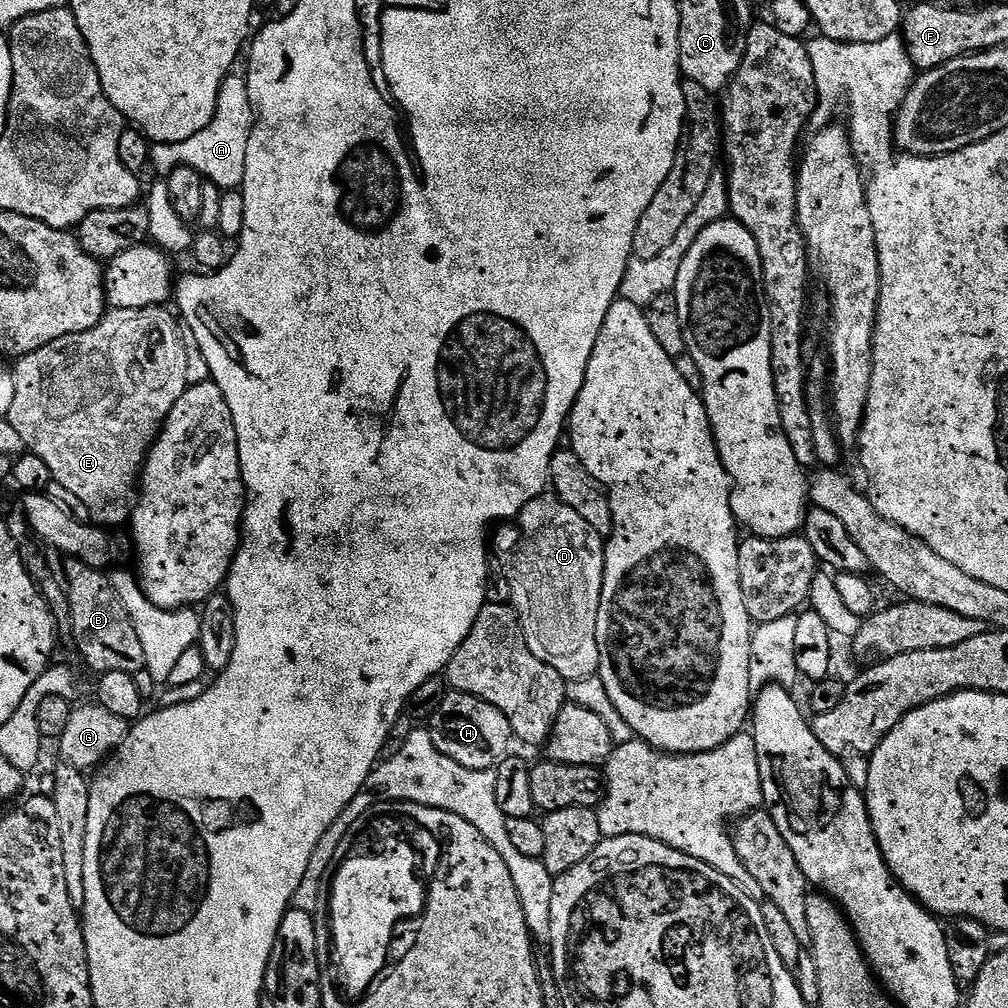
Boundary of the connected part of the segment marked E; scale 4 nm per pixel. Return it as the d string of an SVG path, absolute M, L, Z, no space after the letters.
M164 306L154 308L112 308L105 311L103 318L85 332L70 334L66 338L58 338L30 354L19 357L15 361L12 377L14 378L14 402L10 402L10 410L6 419L18 430L18 435L22 438L27 451L38 454L46 466L50 466L50 474L57 485L61 484L96 522L108 524L120 524L129 519L132 515L134 501L138 496L137 484L144 466L144 461L148 458L148 452L155 444L160 431L164 428L166 418L170 410L174 410L174 402L182 398L182 394L188 389L188 379L186 378L186 346L182 335L182 324L175 315L168 313L169 309Z

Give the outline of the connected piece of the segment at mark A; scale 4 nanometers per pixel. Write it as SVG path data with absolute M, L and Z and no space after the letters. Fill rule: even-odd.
M229 74L218 90L218 102L214 116L194 138L186 138L186 142L177 144L156 144L152 149L151 167L157 168L161 174L167 174L173 168L190 166L198 170L205 181L215 184L221 190L239 189L244 183L246 174L246 158L248 149L254 144L254 113L250 102L248 81L243 75Z

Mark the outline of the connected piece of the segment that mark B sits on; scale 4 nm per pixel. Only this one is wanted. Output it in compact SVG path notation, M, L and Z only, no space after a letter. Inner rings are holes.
M69 559L67 563L64 572L62 568L62 576L66 581L70 602L70 636L71 639L76 639L76 648L84 655L85 662L96 674L114 670L143 673L146 653L142 650L142 641L138 638L138 630L134 630L134 622L130 622L130 614L126 614L126 606L122 606L120 593L112 585L111 579L101 569L81 560Z

